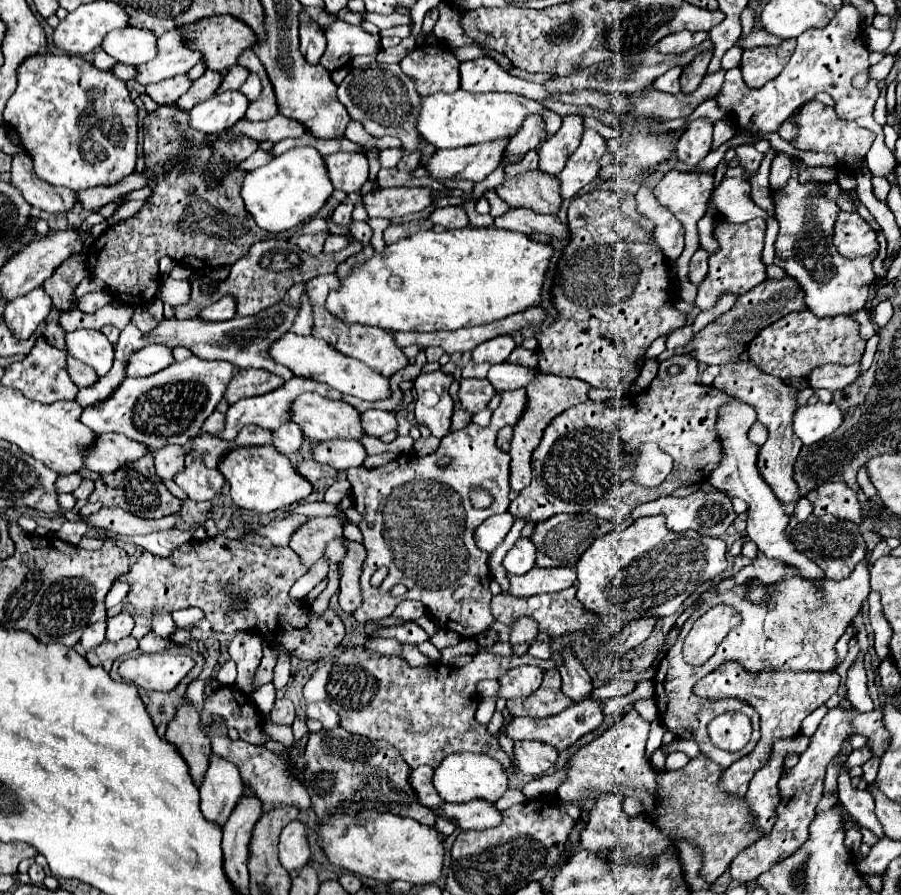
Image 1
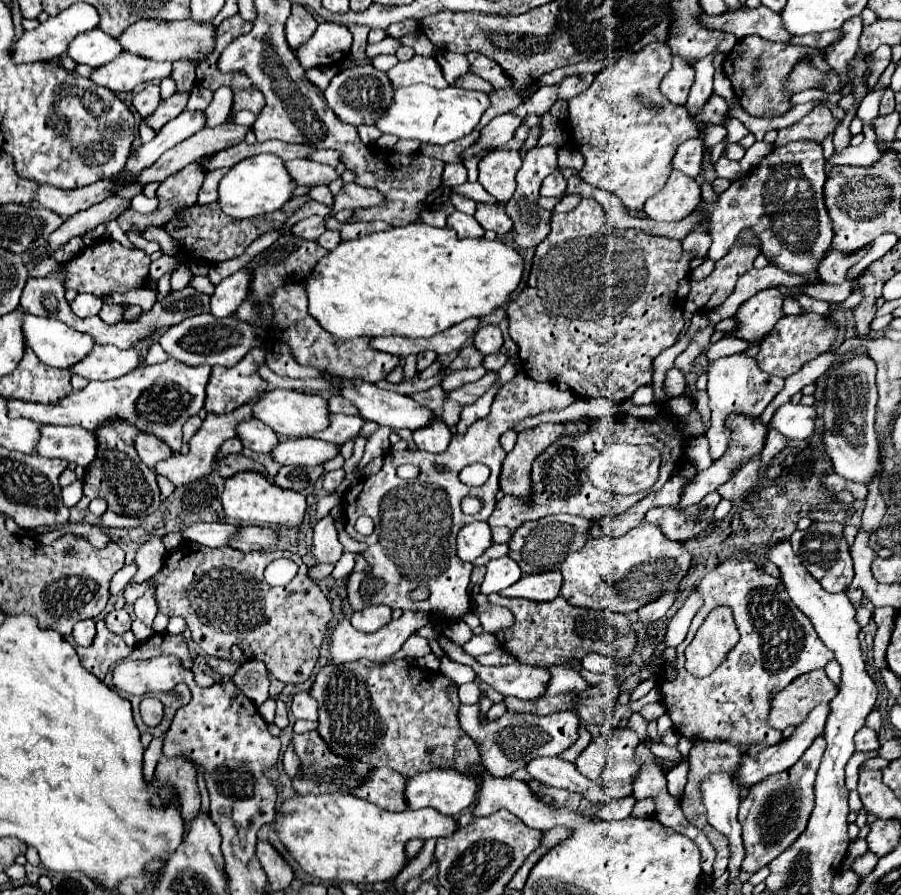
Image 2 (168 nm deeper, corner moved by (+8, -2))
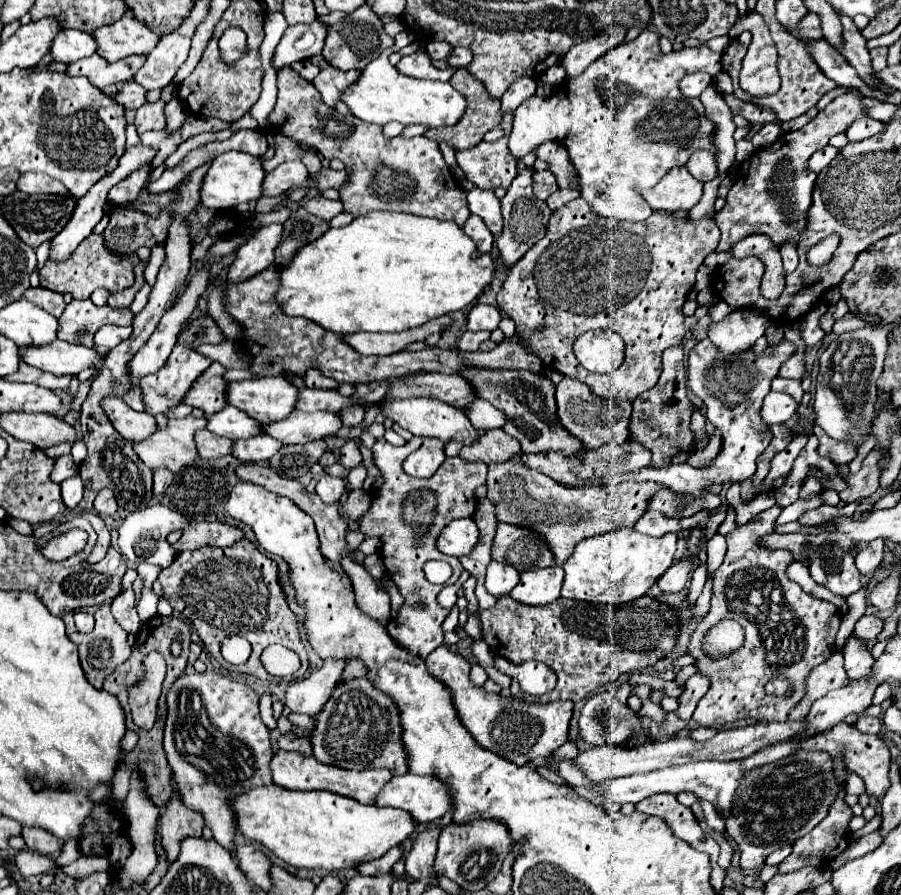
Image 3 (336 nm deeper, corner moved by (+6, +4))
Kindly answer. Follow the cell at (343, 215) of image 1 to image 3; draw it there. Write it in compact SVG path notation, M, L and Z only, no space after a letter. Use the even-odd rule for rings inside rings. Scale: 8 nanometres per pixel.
M307 151L307 153L303 153L299 159L305 163L305 167L309 169L311 175L315 175L315 173L321 169L321 161L319 161L319 157L317 157L315 153L309 153L309 151Z

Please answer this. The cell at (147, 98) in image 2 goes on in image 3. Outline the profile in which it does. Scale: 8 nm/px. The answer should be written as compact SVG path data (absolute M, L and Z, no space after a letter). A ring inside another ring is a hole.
M127 81L115 95L113 99L123 107L123 109L139 109L145 103L145 89L137 87L137 83Z

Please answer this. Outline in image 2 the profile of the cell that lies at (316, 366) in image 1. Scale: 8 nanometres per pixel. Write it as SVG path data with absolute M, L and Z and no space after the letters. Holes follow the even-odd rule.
M323 373L321 377L327 379L327 381L331 381L331 385L341 393L341 397L345 397L347 401L351 401L359 409L359 415L363 415L365 419L373 419L379 425L387 425L387 427L393 427L393 429L411 429L411 431L415 431L421 425L431 423L433 411L429 411L427 407L419 405L417 401L413 401L407 395L399 395L395 391L381 389L375 383L369 383L369 381L363 381L363 379L345 379L345 377L327 375L327 373Z

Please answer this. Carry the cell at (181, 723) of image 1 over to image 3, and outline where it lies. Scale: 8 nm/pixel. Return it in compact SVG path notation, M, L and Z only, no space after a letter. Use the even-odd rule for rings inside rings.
M173 793L169 807L165 807L165 815L161 817L161 845L169 861L175 861L181 849L181 841L185 837L201 837L203 819L195 811L181 807L181 799Z

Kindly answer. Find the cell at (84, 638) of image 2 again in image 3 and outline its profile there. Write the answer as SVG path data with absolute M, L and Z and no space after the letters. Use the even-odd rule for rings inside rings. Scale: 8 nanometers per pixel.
M79 611L79 613L75 613L75 625L77 625L77 629L79 629L81 633L87 633L87 631L93 629L95 619L93 619L93 615L89 615L89 613L85 613L85 611Z

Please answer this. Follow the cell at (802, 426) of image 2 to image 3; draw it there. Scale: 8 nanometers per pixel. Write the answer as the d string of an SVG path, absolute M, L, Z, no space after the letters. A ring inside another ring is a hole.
M771 391L765 399L763 399L763 407L761 407L761 419L767 425L775 425L775 423L785 423L789 421L795 413L797 413L797 403L791 395L787 393L775 393Z

